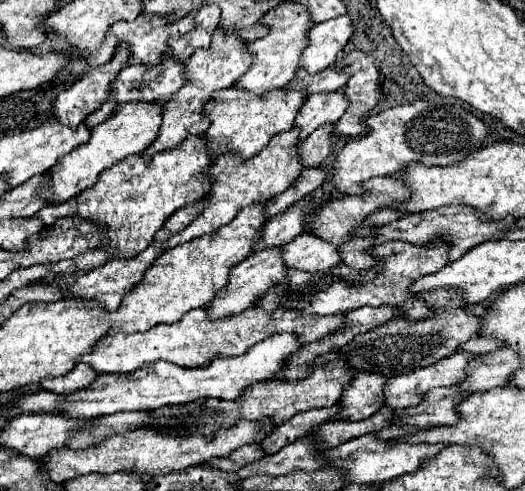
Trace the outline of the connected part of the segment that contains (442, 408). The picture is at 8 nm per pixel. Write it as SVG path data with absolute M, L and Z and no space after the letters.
M457 385L433 389L425 395L421 405L397 411L395 423L397 425L409 423L409 425L417 425L421 429L439 427L439 425L453 425L459 421L457 407L467 397L469 395L463 393L461 387L457 387Z

